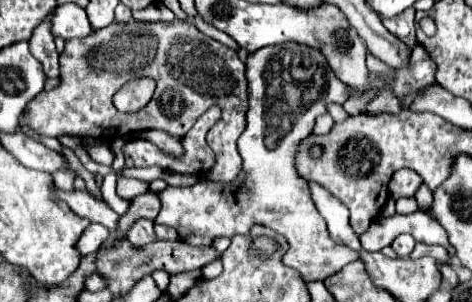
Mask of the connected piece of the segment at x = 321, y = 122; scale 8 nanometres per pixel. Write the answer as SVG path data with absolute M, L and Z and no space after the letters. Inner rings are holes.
M325 113L325 115L319 115L319 117L315 119L313 133L315 133L315 135L321 135L321 133L327 133L331 127L333 127L333 119Z

